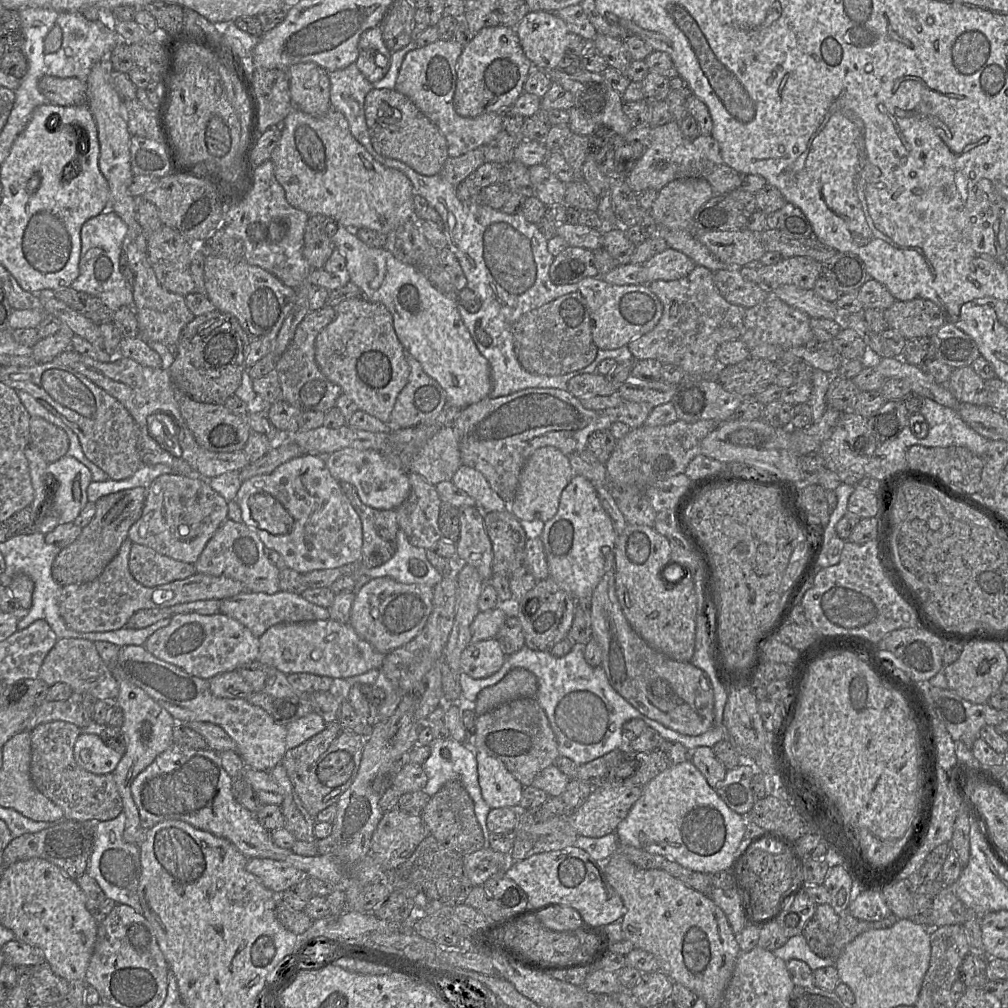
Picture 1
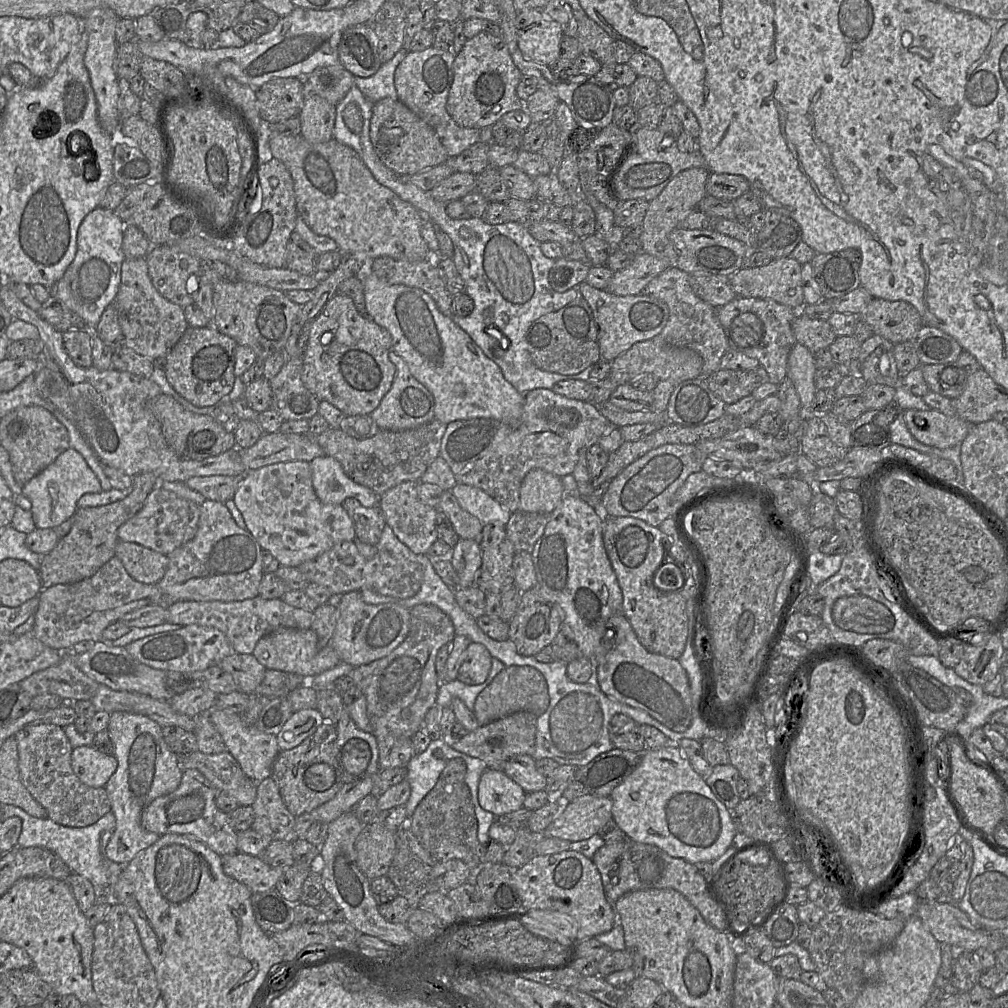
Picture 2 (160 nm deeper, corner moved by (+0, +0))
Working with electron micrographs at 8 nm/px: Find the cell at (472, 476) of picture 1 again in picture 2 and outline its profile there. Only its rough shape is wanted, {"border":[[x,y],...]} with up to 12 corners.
{"border":[[456,483],[460,507],[483,525],[506,525],[511,512],[480,488]]}

